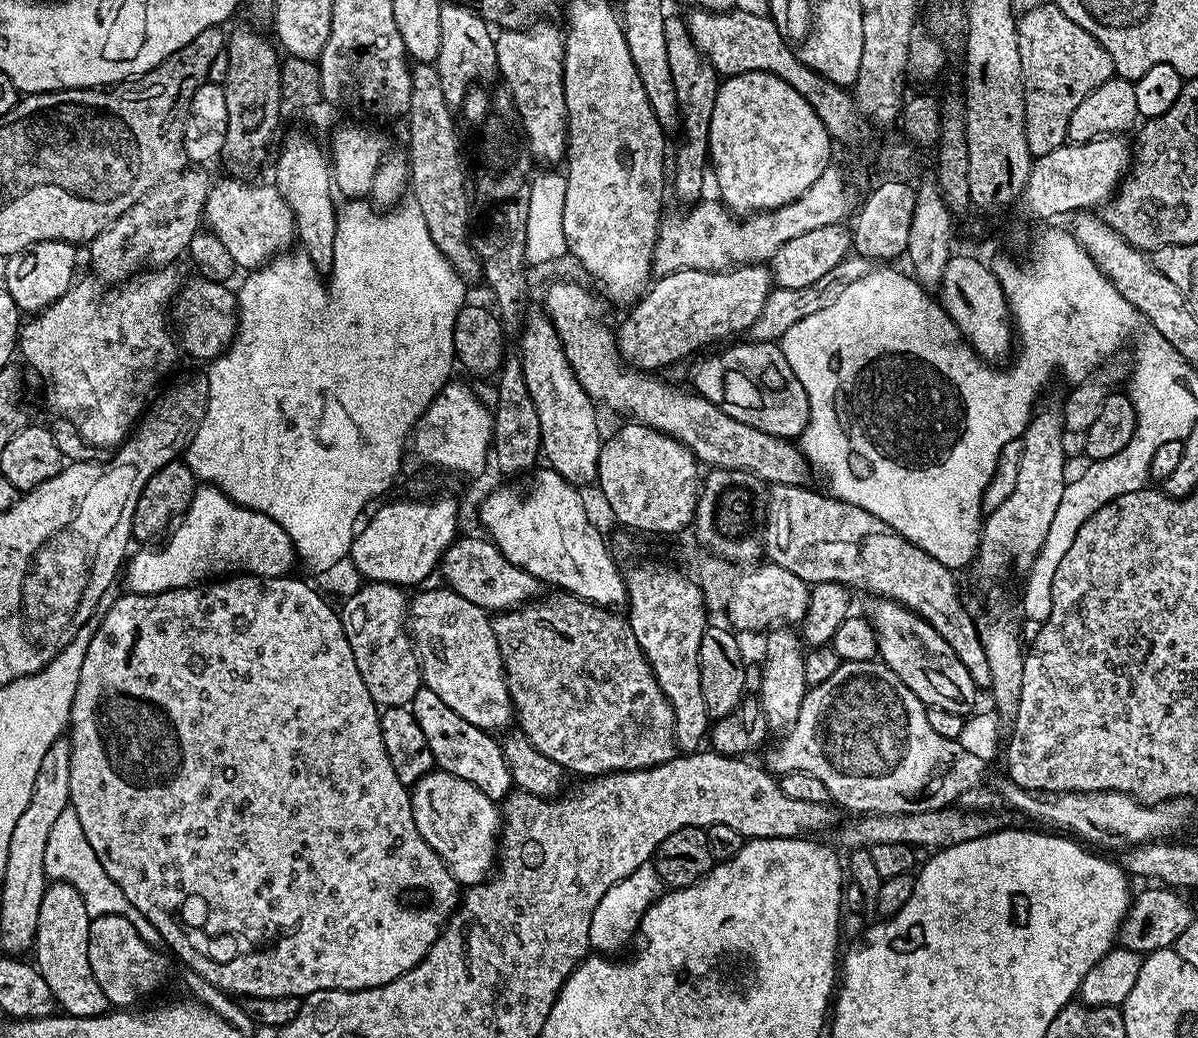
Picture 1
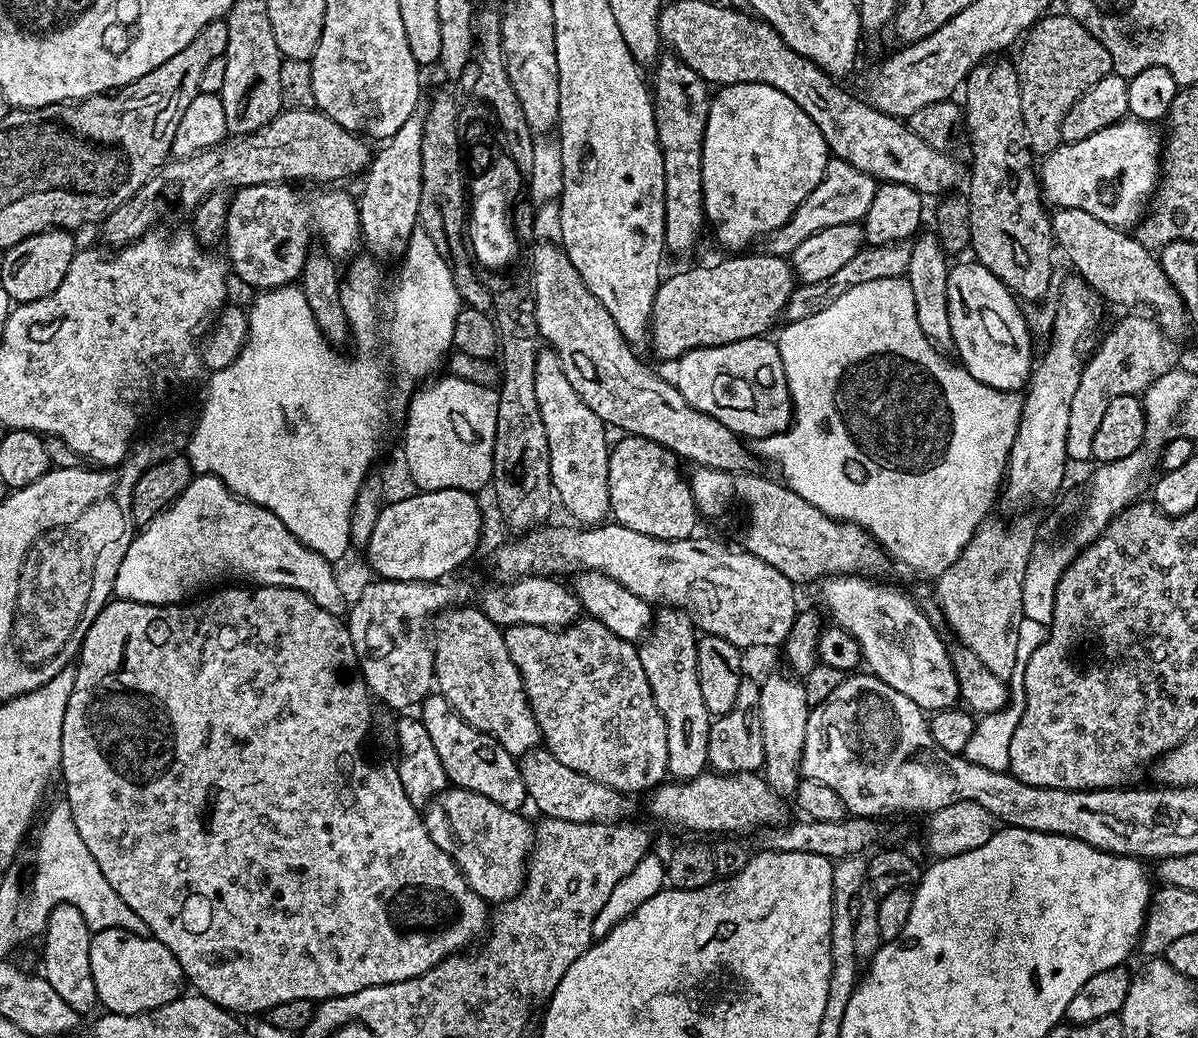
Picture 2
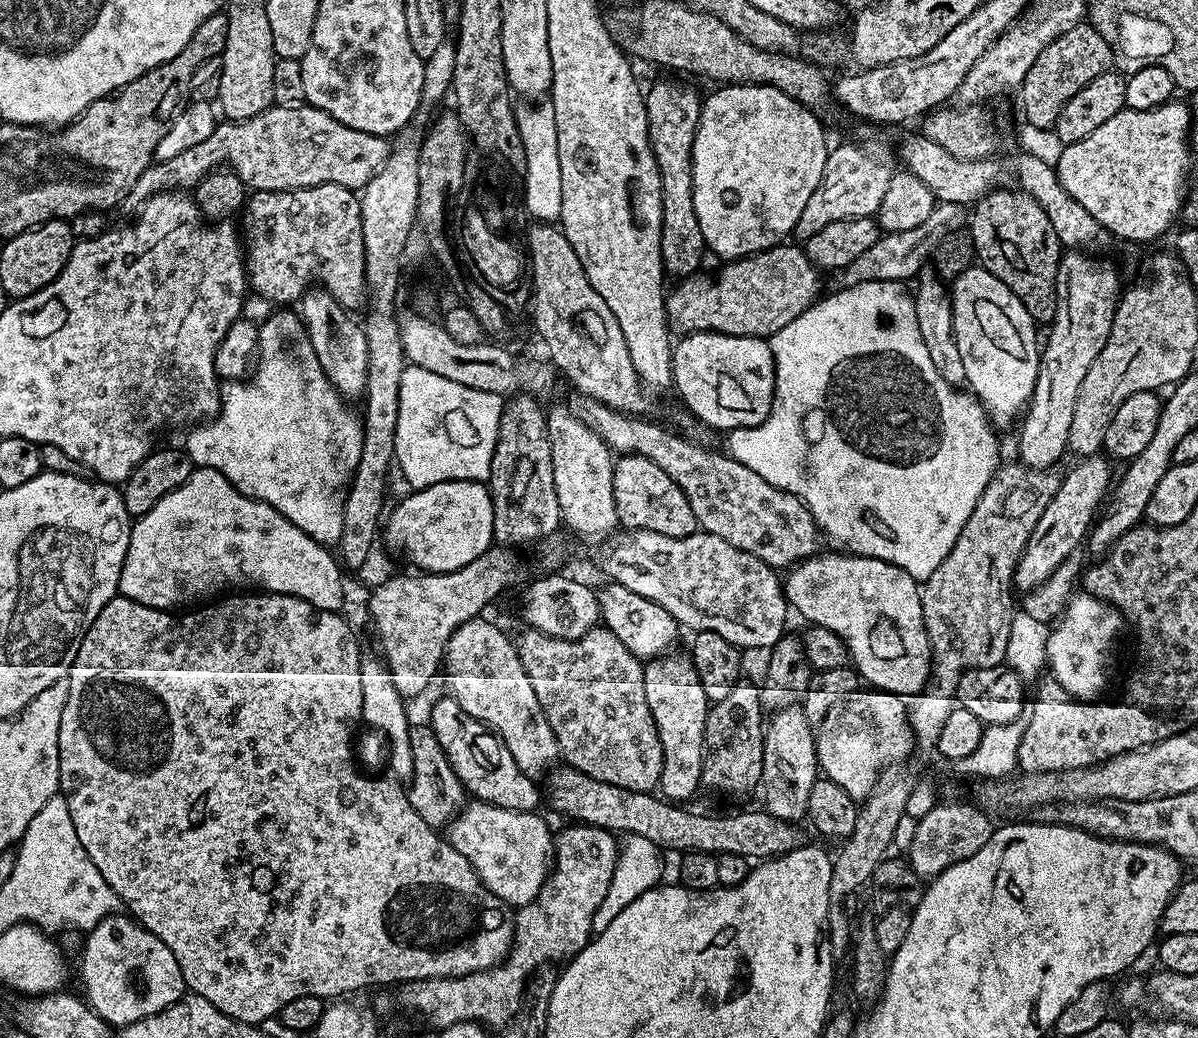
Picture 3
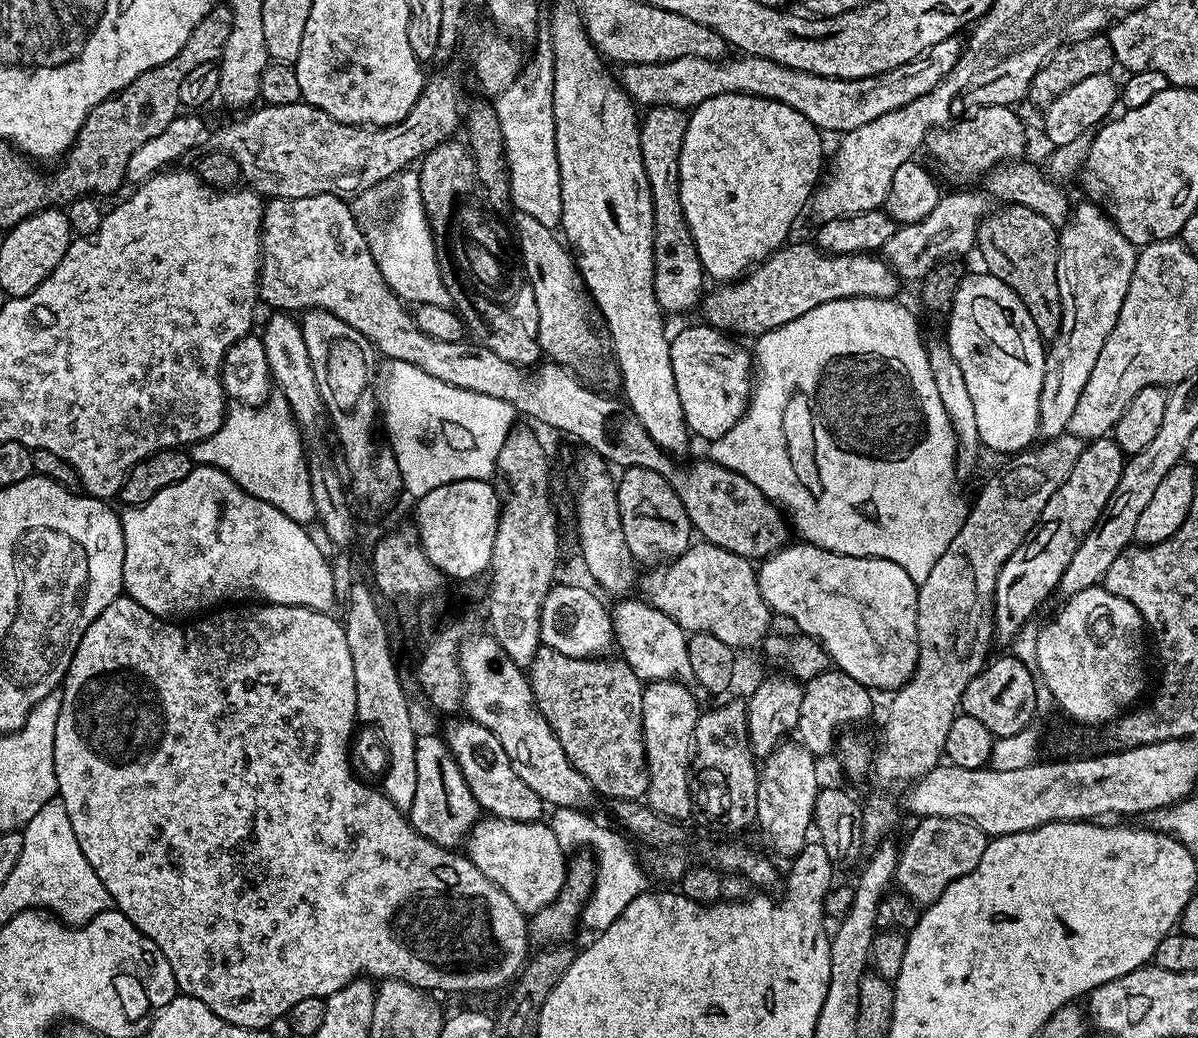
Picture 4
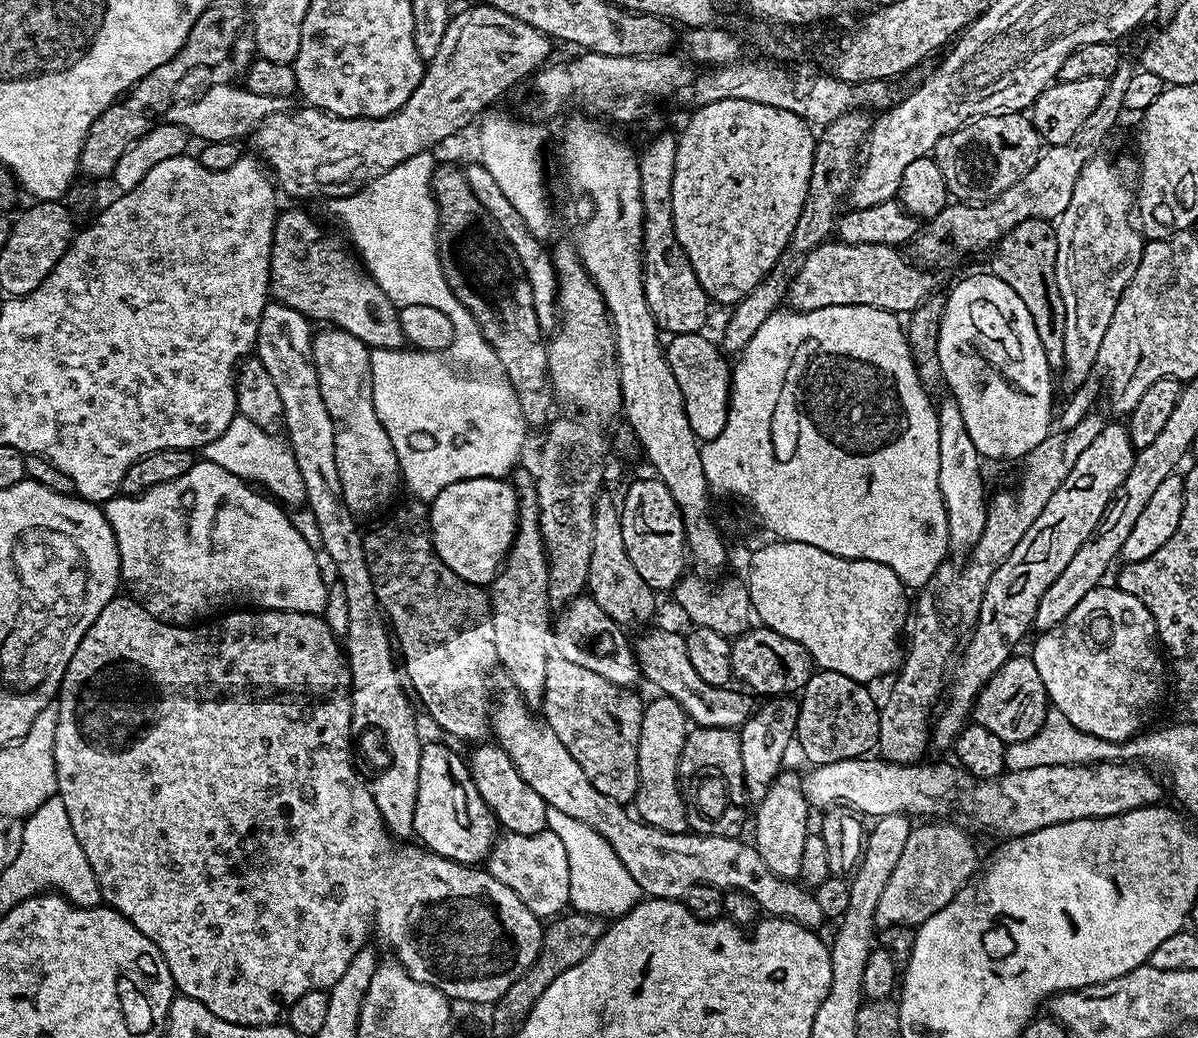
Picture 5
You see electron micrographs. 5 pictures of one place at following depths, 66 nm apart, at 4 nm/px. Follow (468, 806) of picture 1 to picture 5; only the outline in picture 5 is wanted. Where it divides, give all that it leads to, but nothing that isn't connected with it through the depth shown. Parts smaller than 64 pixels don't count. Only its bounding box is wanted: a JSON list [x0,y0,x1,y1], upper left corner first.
[486,830,570,918]

